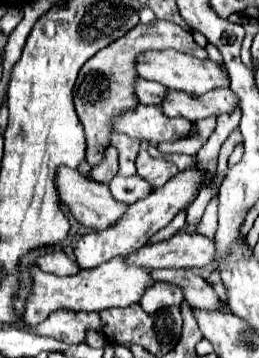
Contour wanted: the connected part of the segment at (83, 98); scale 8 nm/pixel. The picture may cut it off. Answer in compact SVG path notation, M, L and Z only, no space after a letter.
M154 20L152 24L138 24L132 28L126 36L114 40L108 44L104 50L96 52L80 70L74 86L74 104L76 112L80 116L80 122L86 132L86 162L90 166L100 164L104 158L104 150L108 146L108 136L110 136L110 120L124 112L132 110L138 106L136 94L134 94L134 80L136 80L136 56L142 54L144 50L164 50L164 48L174 48L174 50L184 50L190 52L192 56L198 58L208 58L206 50L200 48L192 34L168 20Z

